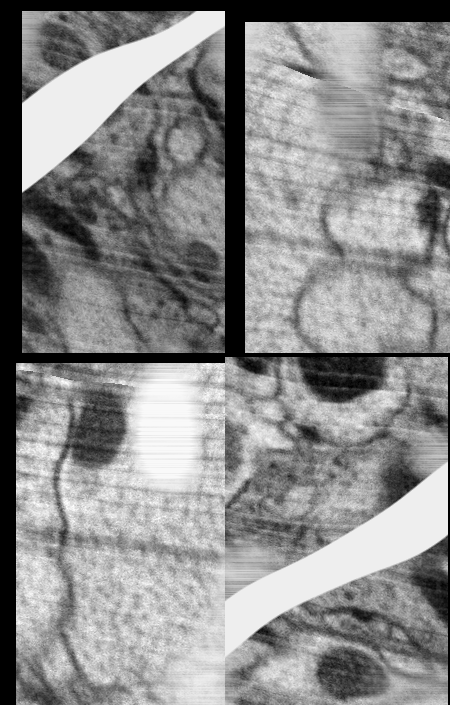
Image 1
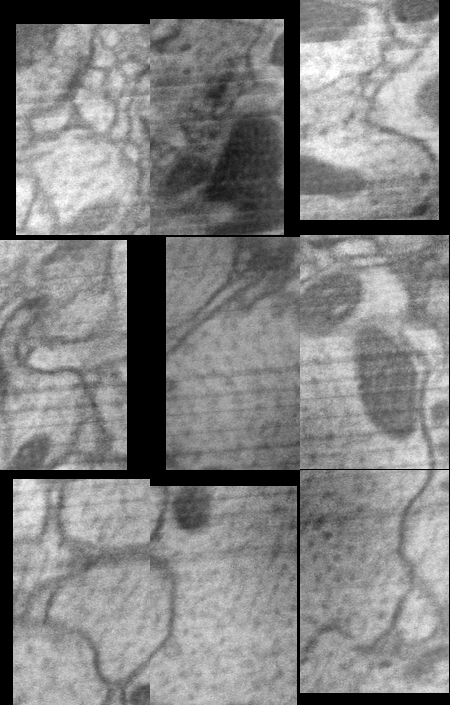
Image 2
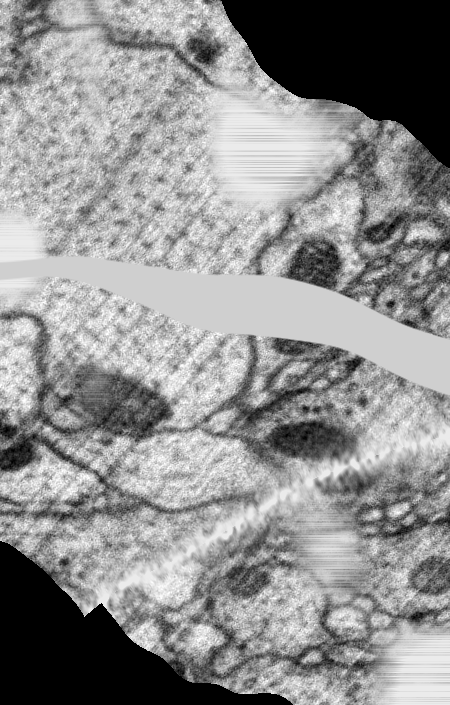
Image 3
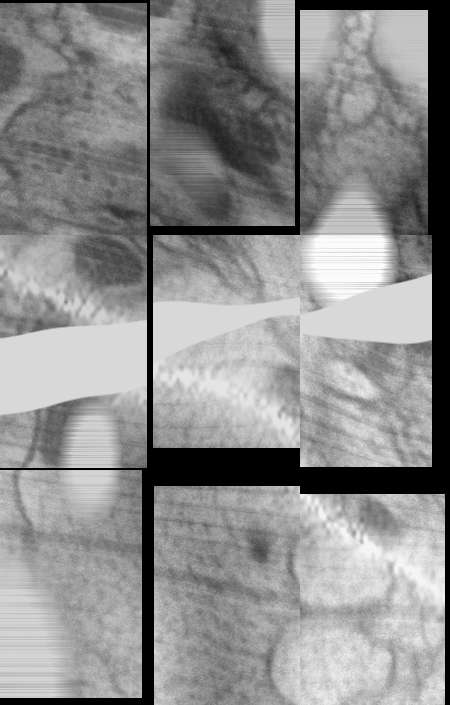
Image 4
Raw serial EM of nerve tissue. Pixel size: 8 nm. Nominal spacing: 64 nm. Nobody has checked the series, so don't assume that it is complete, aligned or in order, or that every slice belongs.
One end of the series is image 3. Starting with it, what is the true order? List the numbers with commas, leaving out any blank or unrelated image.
3, 1, 4, 2

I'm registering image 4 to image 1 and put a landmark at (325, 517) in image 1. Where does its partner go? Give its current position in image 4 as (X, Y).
(107, 148)

